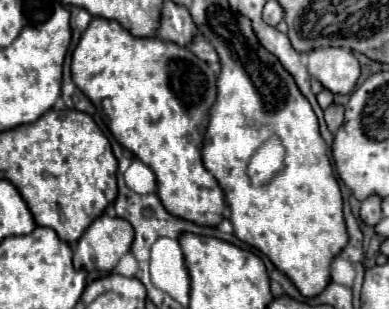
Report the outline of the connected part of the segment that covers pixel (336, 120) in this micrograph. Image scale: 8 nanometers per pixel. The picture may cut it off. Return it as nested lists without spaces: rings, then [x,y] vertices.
[[[332,104],[330,108],[326,108],[326,110],[324,110],[324,118],[326,118],[328,130],[334,134],[334,132],[342,126],[342,122],[344,122],[344,108],[342,108],[342,106]]]

